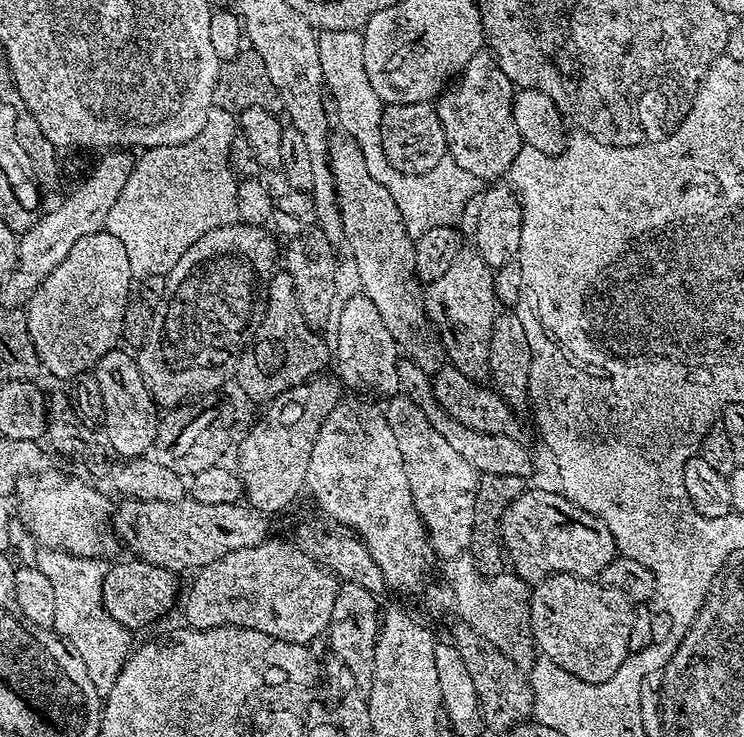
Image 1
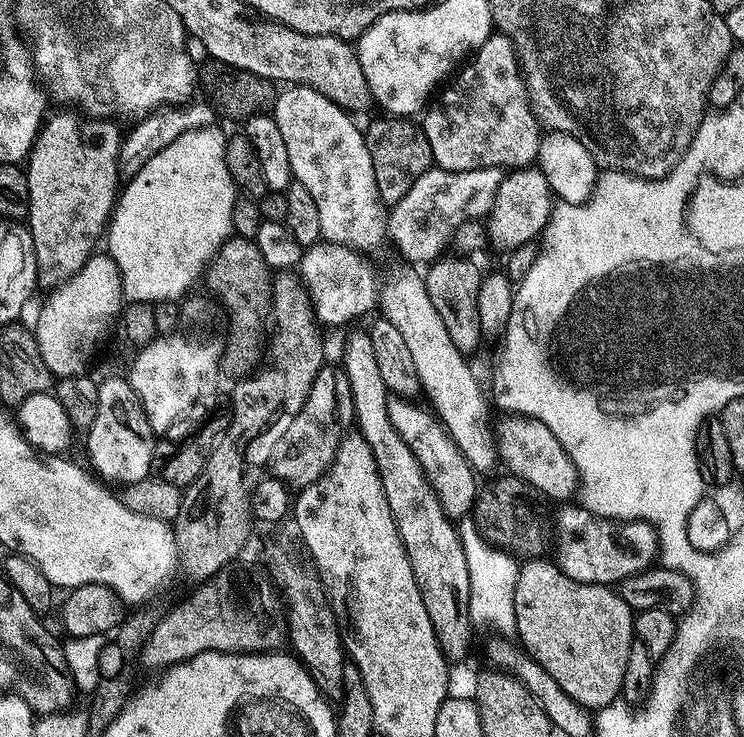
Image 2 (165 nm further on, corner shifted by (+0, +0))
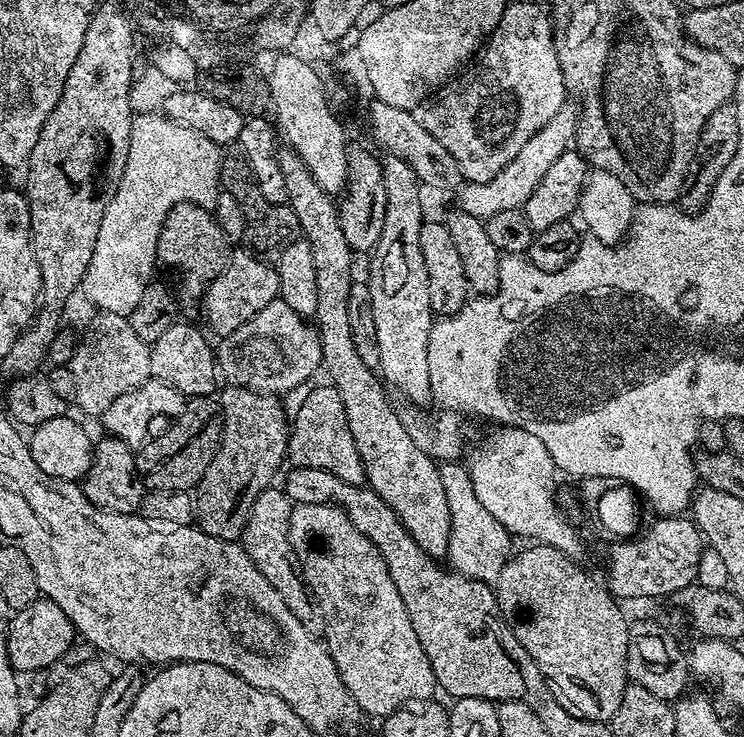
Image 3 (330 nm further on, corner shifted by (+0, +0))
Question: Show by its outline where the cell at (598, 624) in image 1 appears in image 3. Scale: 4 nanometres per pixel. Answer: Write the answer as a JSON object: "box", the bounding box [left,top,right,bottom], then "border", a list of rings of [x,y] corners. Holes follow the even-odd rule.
{"box":[494,544,630,721],"border":[[[545,544],[524,547],[528,548],[508,559],[494,585],[504,619],[511,626],[514,638],[522,642],[522,650],[534,658],[538,670],[552,687],[554,698],[562,702],[565,710],[583,720],[611,721],[614,710],[618,710],[618,702],[622,702],[624,687],[630,683],[626,666],[629,617],[624,617],[617,597],[586,569],[579,568],[573,557]]]}

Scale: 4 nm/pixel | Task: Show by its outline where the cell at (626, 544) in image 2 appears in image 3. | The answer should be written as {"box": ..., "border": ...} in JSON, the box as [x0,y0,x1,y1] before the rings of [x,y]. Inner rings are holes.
{"box":[606,514,706,601],"border":[[[680,514],[656,519],[660,520],[649,523],[643,534],[621,539],[608,552],[606,584],[612,595],[621,601],[644,600],[647,596],[672,598],[678,590],[697,583],[699,558],[706,541],[695,520]]]}

